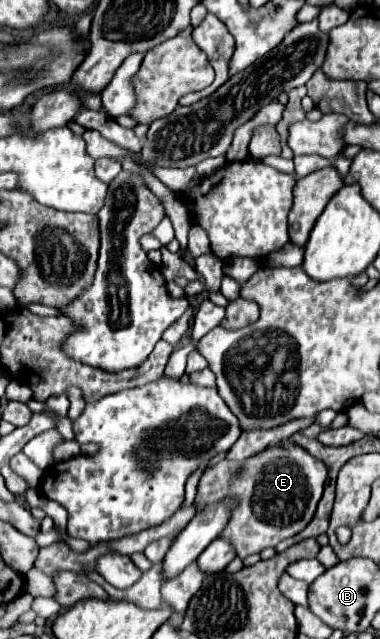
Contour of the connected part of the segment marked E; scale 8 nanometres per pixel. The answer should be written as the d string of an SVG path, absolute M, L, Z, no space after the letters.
M285 439L249 457L247 461L223 459L217 465L209 467L199 481L193 505L197 513L201 513L215 501L223 501L227 497L237 499L237 507L231 511L229 523L221 531L221 537L225 537L233 545L237 557L245 559L247 555L259 553L265 547L275 547L279 541L293 537L295 533L305 529L313 519L317 503L323 495L325 479L325 465L313 455L305 453L305 449L301 449L297 443Z

